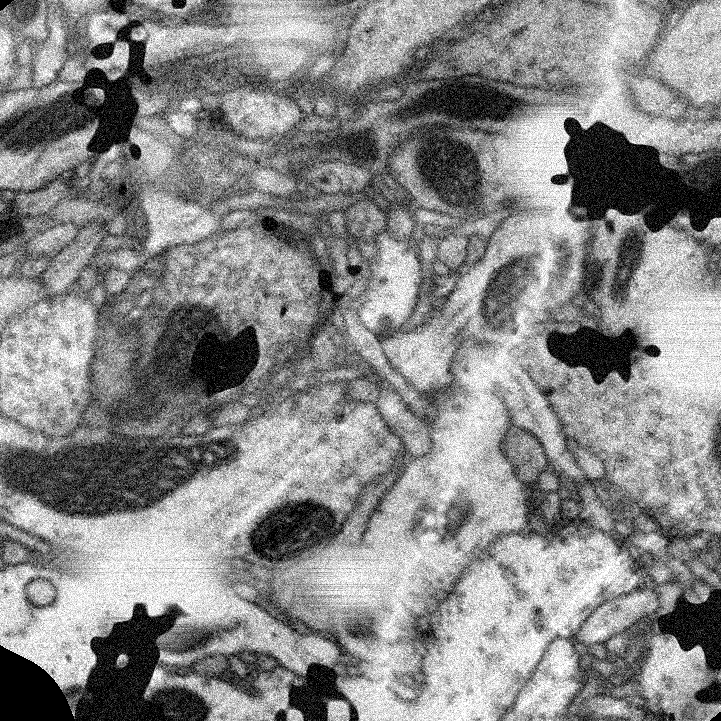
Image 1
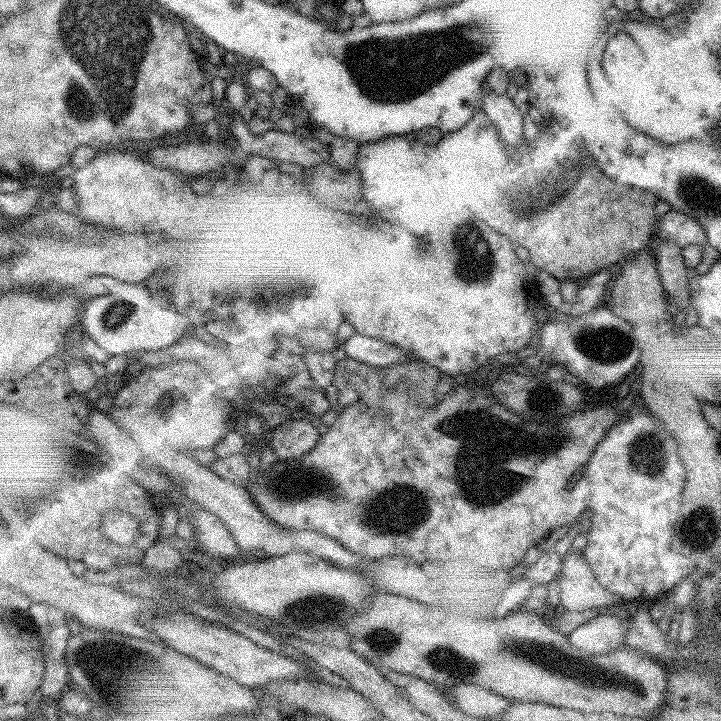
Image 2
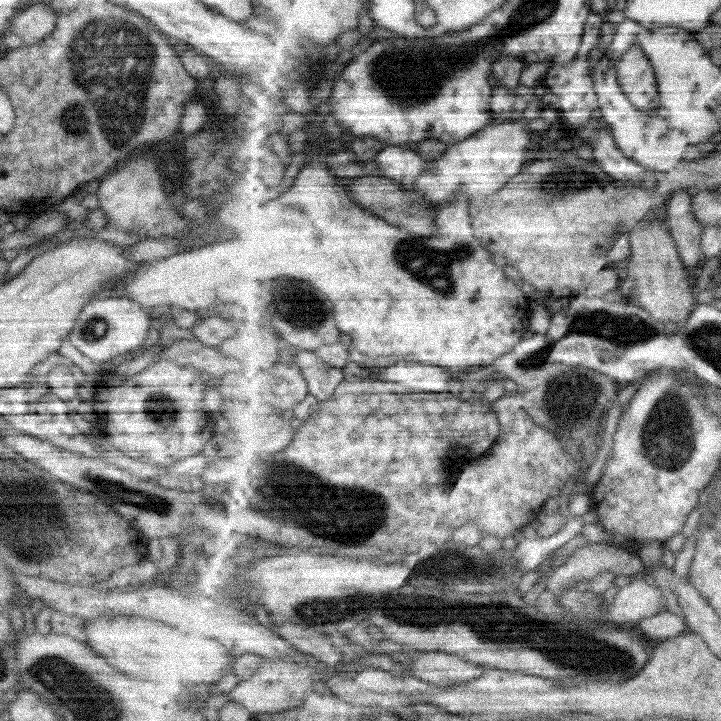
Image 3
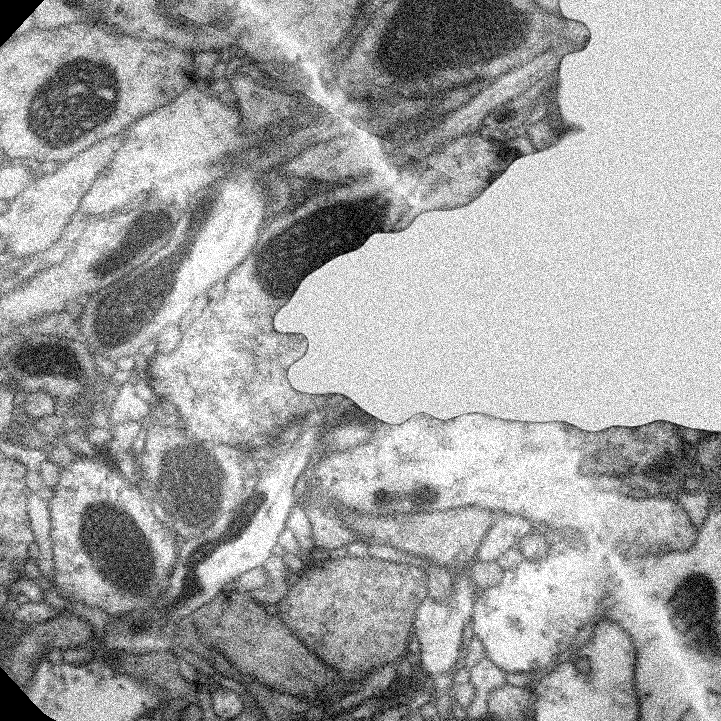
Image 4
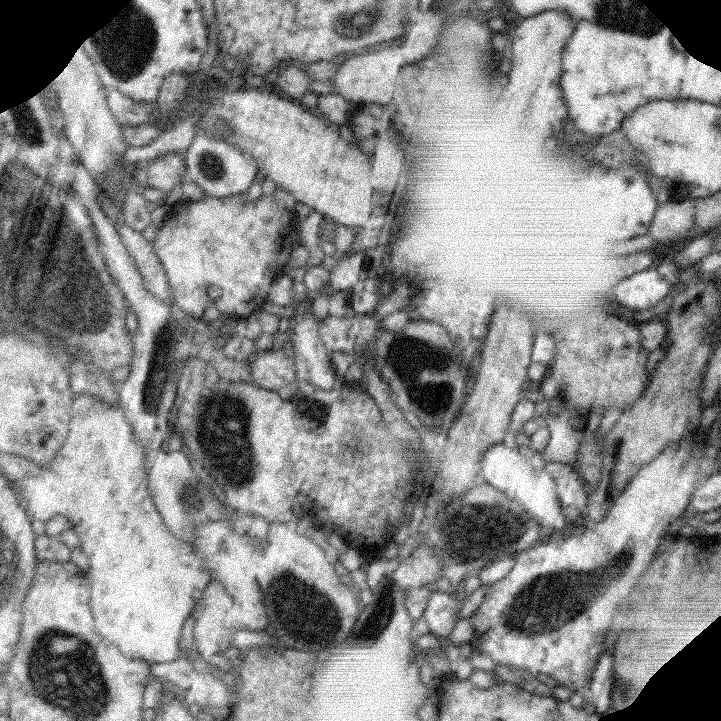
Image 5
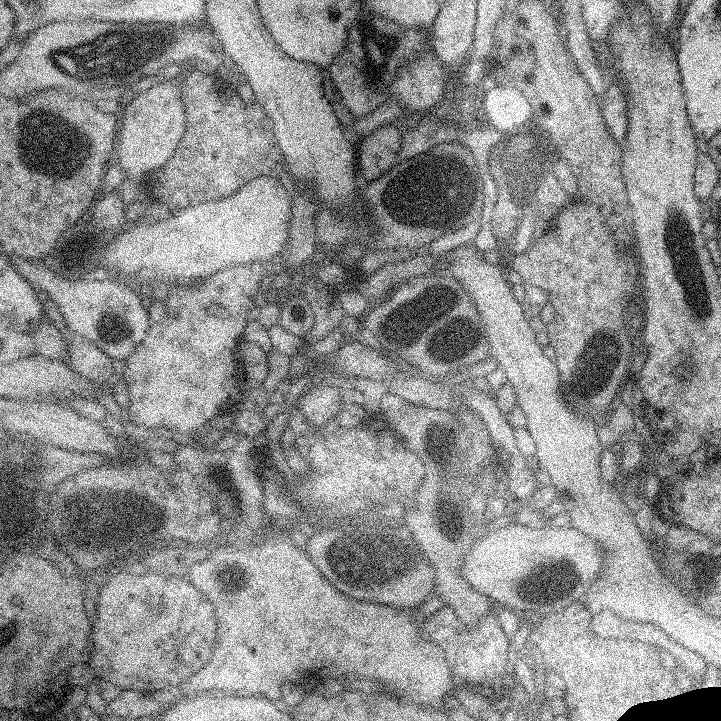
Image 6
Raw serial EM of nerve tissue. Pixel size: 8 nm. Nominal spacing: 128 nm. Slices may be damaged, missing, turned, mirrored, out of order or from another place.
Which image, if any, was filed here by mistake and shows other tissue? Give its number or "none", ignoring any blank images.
none

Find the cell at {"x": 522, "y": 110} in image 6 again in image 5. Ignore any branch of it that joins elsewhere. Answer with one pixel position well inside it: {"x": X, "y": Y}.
{"x": 644, "y": 292}

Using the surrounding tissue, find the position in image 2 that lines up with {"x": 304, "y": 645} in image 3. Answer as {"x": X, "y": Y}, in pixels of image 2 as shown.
{"x": 332, "y": 641}

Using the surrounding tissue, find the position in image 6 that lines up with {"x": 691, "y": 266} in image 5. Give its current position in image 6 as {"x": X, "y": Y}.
{"x": 504, "y": 60}

